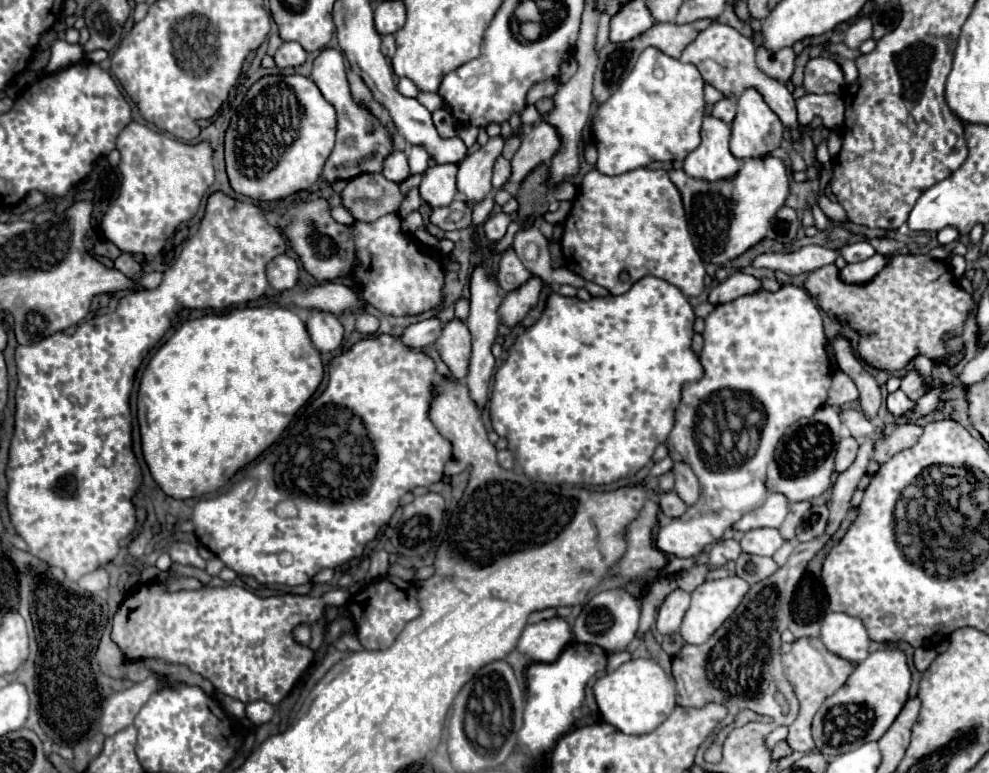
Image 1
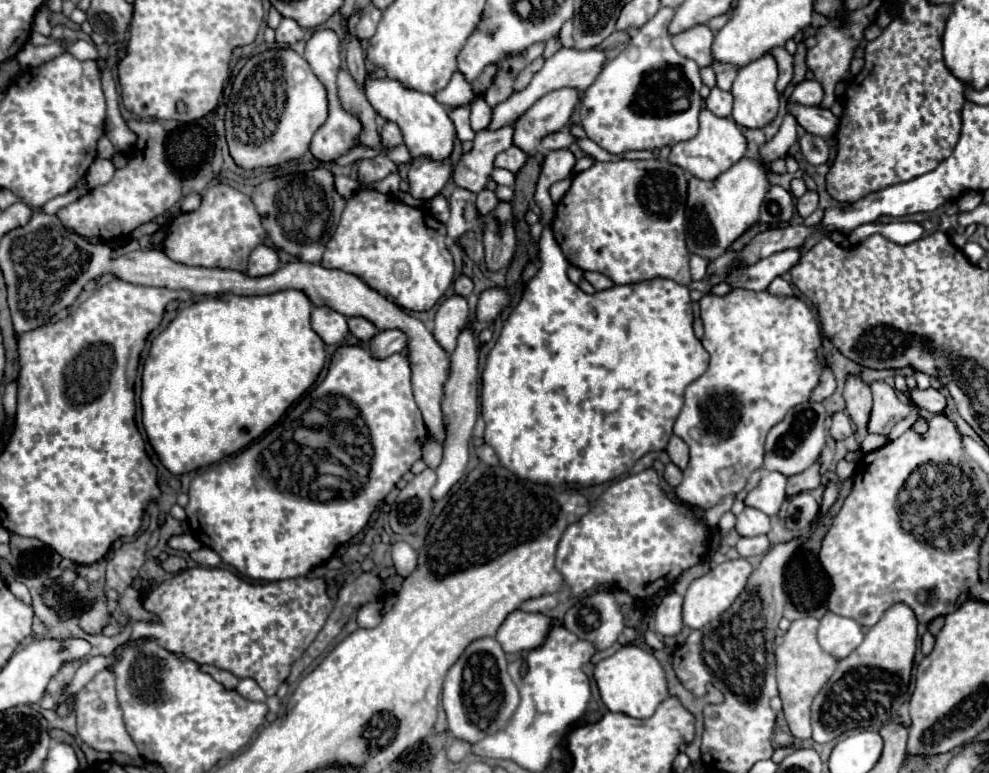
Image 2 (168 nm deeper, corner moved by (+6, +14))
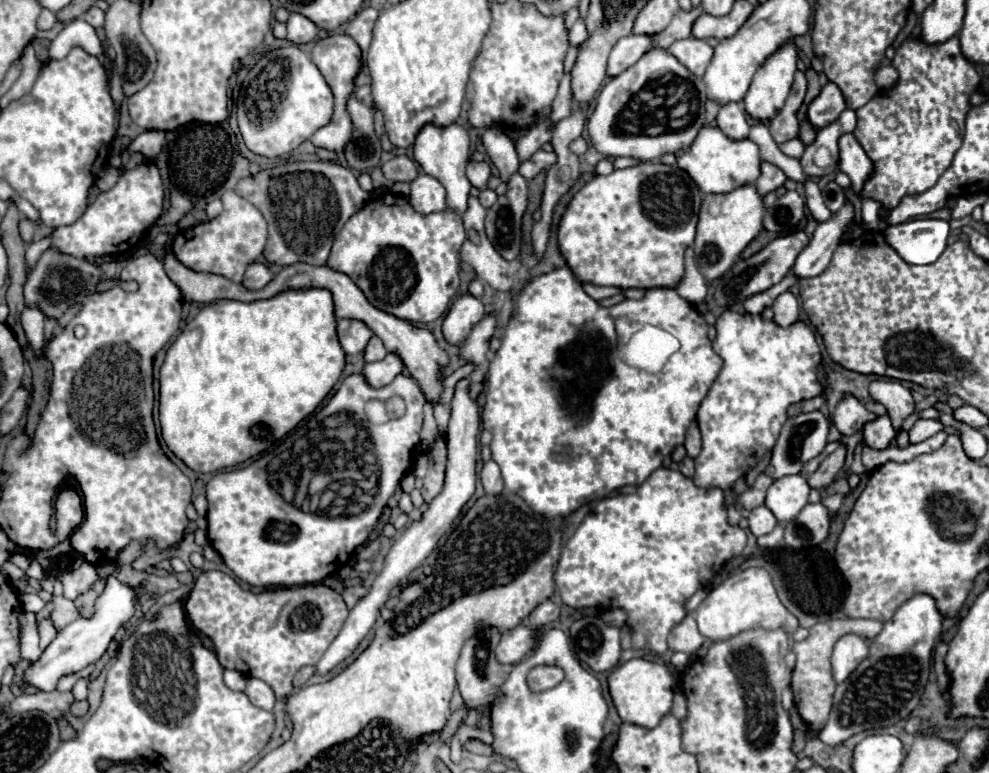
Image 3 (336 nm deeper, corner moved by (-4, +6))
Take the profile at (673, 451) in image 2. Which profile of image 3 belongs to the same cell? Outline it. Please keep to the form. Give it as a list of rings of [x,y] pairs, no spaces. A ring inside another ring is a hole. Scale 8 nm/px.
[[[696,420],[690,424],[688,432],[686,432],[686,442],[684,442],[686,450],[688,450],[688,456],[696,458],[700,454],[700,446],[702,446],[702,440],[700,440],[700,430],[698,430],[698,424]]]

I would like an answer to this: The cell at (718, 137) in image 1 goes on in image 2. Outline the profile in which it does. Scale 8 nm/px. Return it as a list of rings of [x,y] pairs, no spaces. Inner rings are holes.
[[[704,108],[700,112],[698,134],[690,140],[684,140],[684,142],[678,142],[676,146],[672,146],[668,160],[700,180],[714,180],[716,176],[726,172],[734,162],[738,162],[744,154],[746,154],[746,138],[742,134],[742,130],[736,126],[736,122],[732,118],[720,118]]]

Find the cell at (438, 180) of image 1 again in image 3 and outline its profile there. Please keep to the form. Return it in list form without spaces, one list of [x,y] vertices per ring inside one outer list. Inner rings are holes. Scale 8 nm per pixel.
[[[420,174],[412,184],[410,184],[410,204],[416,208],[416,212],[420,214],[432,214],[432,212],[442,212],[446,208],[446,190],[444,186],[428,176],[428,174]]]

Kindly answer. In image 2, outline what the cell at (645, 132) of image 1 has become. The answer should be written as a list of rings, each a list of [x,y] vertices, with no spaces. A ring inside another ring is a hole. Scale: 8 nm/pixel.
[[[662,6],[652,20],[636,30],[630,46],[626,46],[612,62],[608,62],[602,68],[600,76],[594,80],[594,84],[584,92],[584,98],[580,102],[580,126],[590,140],[594,140],[610,154],[674,146],[682,140],[690,140],[698,132],[698,112],[702,110],[700,68],[698,64],[694,64],[694,60],[684,58],[672,46],[672,40],[668,36],[668,24],[674,18],[674,12],[674,8]]]

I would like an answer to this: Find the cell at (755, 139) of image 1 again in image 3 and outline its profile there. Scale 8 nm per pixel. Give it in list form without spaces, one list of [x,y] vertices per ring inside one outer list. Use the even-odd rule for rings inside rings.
[[[788,40],[756,70],[750,90],[744,98],[746,112],[754,120],[766,122],[784,106],[794,80],[796,62],[798,48],[792,40]]]

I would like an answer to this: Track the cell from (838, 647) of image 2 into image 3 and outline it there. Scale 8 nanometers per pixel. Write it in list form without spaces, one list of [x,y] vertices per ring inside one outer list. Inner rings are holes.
[[[846,634],[842,636],[832,652],[832,678],[836,684],[844,682],[854,670],[856,666],[864,660],[864,656],[868,654],[868,644],[866,640],[862,640],[856,634]]]

